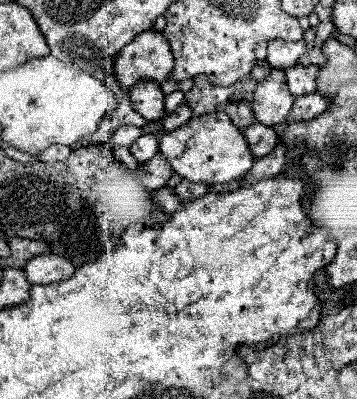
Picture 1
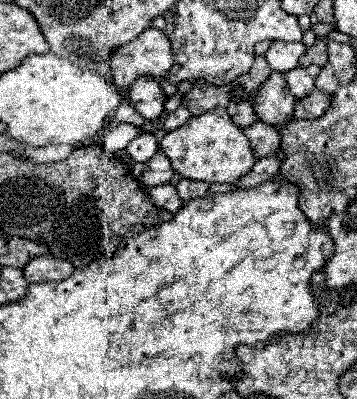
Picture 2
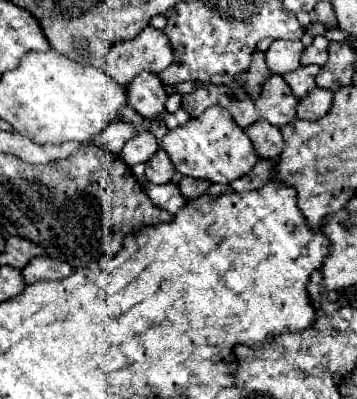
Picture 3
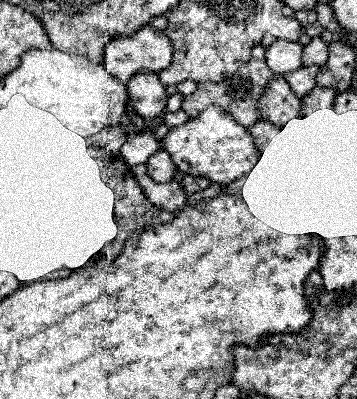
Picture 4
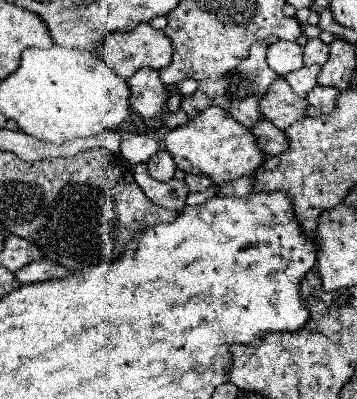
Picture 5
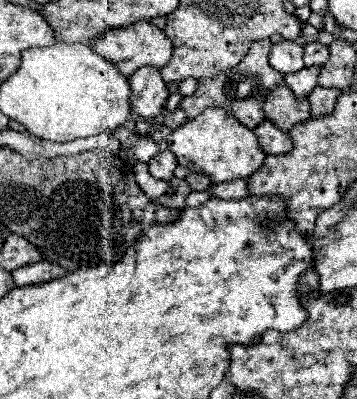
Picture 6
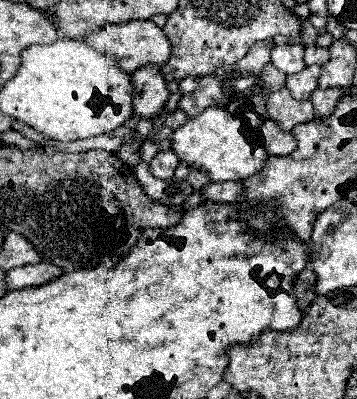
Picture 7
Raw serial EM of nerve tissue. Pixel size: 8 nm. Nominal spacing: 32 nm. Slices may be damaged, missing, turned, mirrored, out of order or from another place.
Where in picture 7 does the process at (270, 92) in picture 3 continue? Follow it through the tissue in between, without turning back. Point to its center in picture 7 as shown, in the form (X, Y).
(282, 107)

